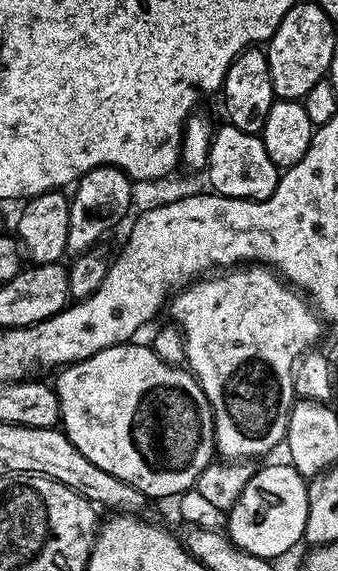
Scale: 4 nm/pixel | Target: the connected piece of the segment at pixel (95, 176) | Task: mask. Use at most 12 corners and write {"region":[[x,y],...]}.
{"region":[[115,166],[76,181],[66,257],[94,247],[133,204]]}

